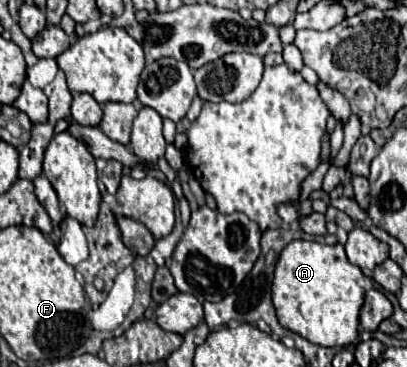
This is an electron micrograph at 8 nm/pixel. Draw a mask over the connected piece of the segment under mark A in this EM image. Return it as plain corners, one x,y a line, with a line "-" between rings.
288,243
276,263
272,283
272,301
280,325
320,347
346,347
356,343
360,327
358,317
366,297
366,291
358,283
360,279
362,271
348,261
342,243

